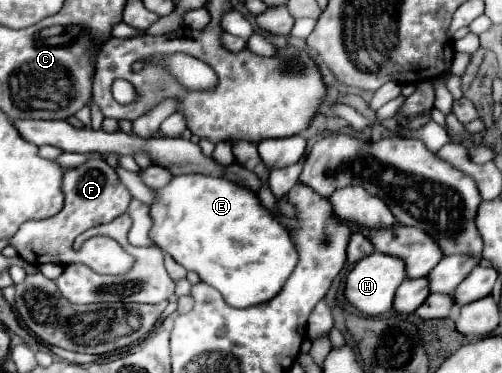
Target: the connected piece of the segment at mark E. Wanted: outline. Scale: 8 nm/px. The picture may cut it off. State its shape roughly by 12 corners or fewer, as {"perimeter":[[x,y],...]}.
{"perimeter":[[175,176],[151,240],[233,308],[297,264],[285,226],[225,178]]}

